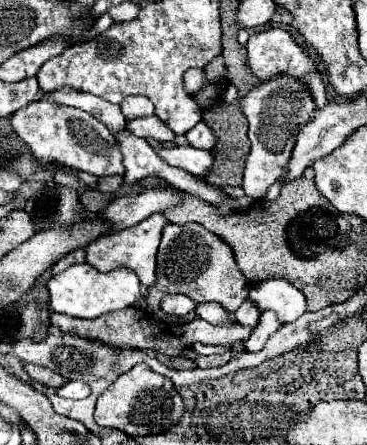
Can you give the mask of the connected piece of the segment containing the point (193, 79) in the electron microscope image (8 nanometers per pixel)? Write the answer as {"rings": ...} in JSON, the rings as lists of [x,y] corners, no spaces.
{"rings":[[[191,68],[185,72],[185,90],[195,96],[195,92],[201,92],[201,88],[207,86],[207,76],[203,70],[197,70],[197,68]]]}

